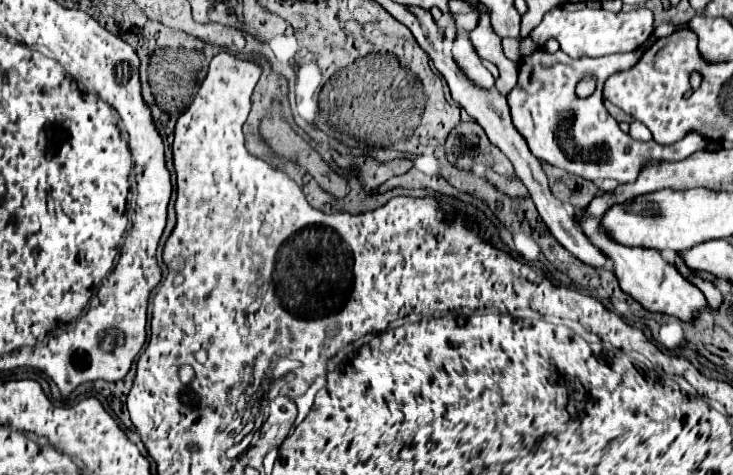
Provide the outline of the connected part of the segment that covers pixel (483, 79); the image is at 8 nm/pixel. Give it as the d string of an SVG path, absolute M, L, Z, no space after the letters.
M460 33L456 37L452 55L456 57L456 63L460 65L460 69L464 69L464 73L468 73L468 77L472 77L472 81L476 81L476 85L484 85L484 89L488 89L488 85L494 85L492 73L482 65L482 59L476 53L476 49L472 47L466 33Z

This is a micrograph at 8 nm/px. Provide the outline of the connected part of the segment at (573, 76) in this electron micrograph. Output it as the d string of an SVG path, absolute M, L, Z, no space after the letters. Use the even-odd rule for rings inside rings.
M538 47L530 57L524 57L518 69L518 83L506 95L506 99L512 123L526 139L532 155L544 163L566 169L568 173L584 177L588 181L616 179L618 183L630 183L636 179L636 173L640 173L640 165L644 165L644 161L680 161L694 151L706 149L710 141L698 131L688 133L688 137L676 141L674 145L658 145L656 141L634 141L606 111L602 97L604 81L614 73L632 69L632 65L640 61L640 57L642 49L626 55L604 55L598 59L572 59L562 51L552 55L542 47ZM590 73L598 77L600 97L580 99L576 95L576 83Z

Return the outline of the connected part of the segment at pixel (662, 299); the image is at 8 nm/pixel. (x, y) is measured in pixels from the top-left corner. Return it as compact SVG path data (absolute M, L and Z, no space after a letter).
M580 217L578 221L580 221L580 227L582 227L584 235L588 237L588 241L592 245L596 245L612 261L612 269L614 269L614 275L620 281L620 287L628 295L632 295L638 303L642 303L644 309L666 313L666 315L678 317L682 321L692 321L694 313L698 313L706 307L706 299L704 299L702 291L698 287L694 287L688 279L684 279L680 275L680 271L670 261L666 261L662 257L660 251L646 249L646 247L628 247L628 245L622 245L622 243L614 241L602 229L600 219Z

